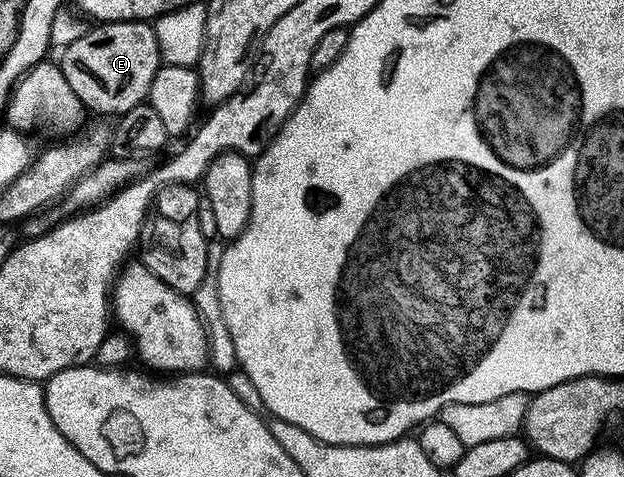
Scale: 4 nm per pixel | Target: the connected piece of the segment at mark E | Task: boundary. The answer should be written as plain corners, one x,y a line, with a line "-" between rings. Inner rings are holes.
134,20
133,22
117,22
116,24
99,24
92,32
84,31
77,42
62,49
61,67
69,86
73,86
73,94
81,98
88,113
99,116
118,118
129,114
137,106
148,103
153,90
153,78
157,78
159,69
164,67
163,55
157,42
157,34
150,23

